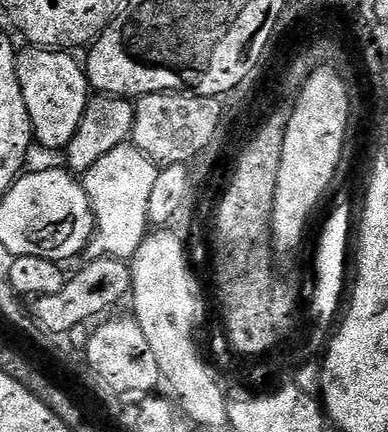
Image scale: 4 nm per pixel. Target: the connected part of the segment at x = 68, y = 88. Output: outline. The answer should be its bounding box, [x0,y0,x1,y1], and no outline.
[17,45,91,152]

